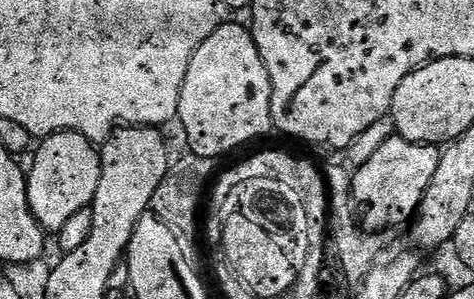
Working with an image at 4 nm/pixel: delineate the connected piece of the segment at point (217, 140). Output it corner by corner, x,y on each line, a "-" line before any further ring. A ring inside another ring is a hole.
226,21
222,23
191,57
191,65
187,65
187,77
183,77
183,89
179,93
179,109
177,119
185,130
185,139
189,142
188,150
199,157
220,160
220,155
249,143
252,139
261,139
268,131
274,130
271,113
271,77
267,73
267,65
263,65
263,57
259,57
259,49
253,40
253,32
241,23

